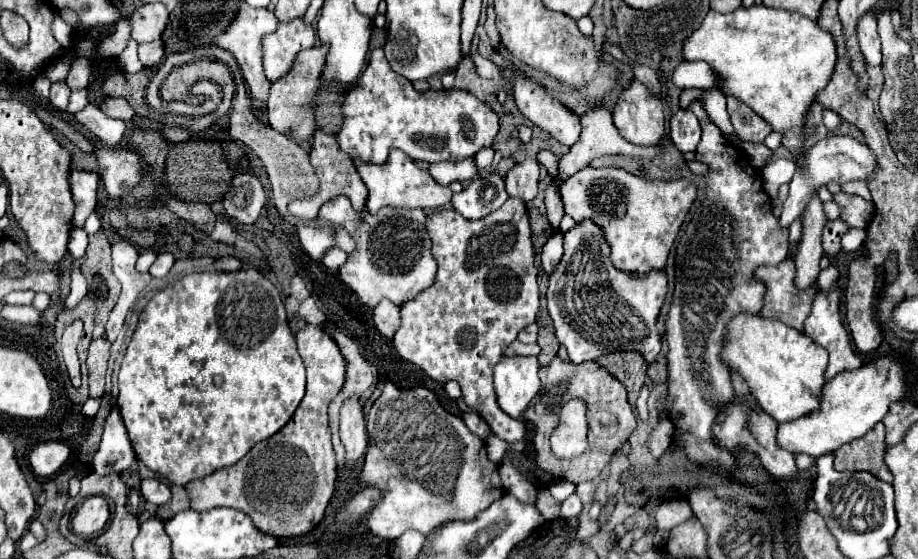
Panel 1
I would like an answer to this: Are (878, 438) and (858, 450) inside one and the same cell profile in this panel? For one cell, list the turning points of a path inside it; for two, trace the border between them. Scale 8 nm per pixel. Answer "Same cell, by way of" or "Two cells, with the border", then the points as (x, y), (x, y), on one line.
Same cell, by way of (869, 444)

